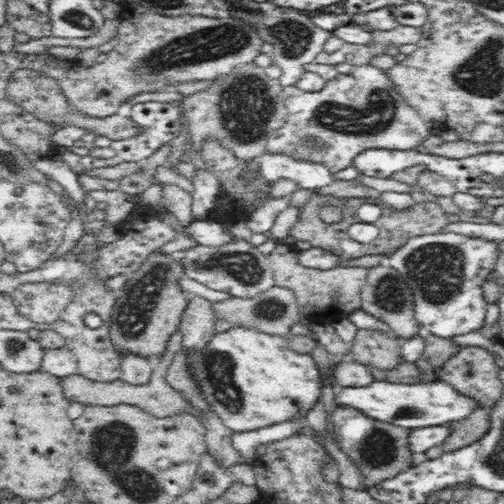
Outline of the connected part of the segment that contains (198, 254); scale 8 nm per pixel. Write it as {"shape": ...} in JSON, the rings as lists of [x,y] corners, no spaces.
{"shape":[[[235,238],[230,244],[224,244],[220,248],[197,244],[185,252],[176,253],[175,257],[183,263],[185,276],[212,290],[228,292],[231,296],[252,298],[275,286],[270,257],[263,255],[256,245],[241,238]]]}

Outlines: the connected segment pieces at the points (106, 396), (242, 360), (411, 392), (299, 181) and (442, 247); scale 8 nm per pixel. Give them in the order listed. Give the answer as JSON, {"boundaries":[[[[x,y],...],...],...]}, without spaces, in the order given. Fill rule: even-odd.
{"boundaries":[[[[178,328],[172,336],[170,336],[168,342],[166,342],[166,350],[162,354],[159,364],[154,370],[150,371],[151,376],[148,383],[143,385],[133,385],[123,381],[121,378],[110,382],[98,382],[84,378],[84,376],[80,374],[70,375],[67,377],[59,377],[64,398],[67,398],[70,403],[80,402],[82,404],[95,406],[131,404],[156,418],[190,414],[203,421],[202,413],[199,412],[199,410],[197,410],[179,390],[170,386],[165,378],[166,371],[171,364],[174,355],[180,350],[182,350],[182,332],[180,328]]],[[[243,326],[214,333],[204,348],[190,351],[187,356],[189,374],[197,382],[204,400],[232,432],[248,432],[278,424],[305,414],[321,398],[322,378],[312,355],[290,349],[288,337],[260,332]]],[[[374,380],[366,386],[343,387],[335,401],[337,407],[355,408],[374,420],[407,429],[446,425],[454,420],[462,420],[481,408],[481,404],[474,398],[463,396],[452,388],[451,384],[440,380],[416,384],[394,384]]],[[[266,153],[260,158],[259,170],[266,183],[275,183],[280,179],[291,180],[299,189],[318,191],[333,182],[333,174],[326,166],[300,161],[286,155],[270,155]]],[[[440,231],[413,236],[388,256],[390,267],[399,272],[413,294],[412,309],[424,333],[453,337],[484,326],[487,303],[483,286],[494,274],[500,256],[497,244],[485,238]]]]}

